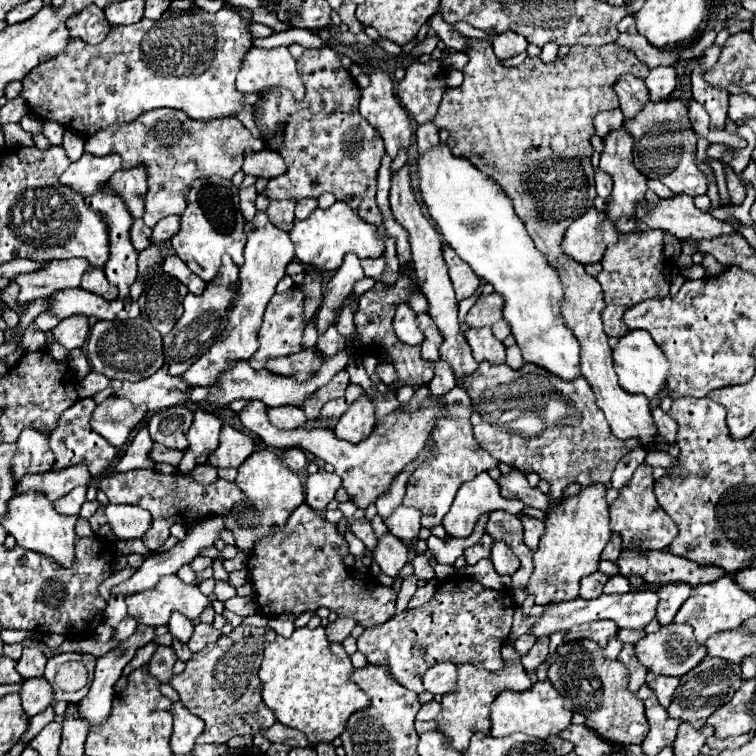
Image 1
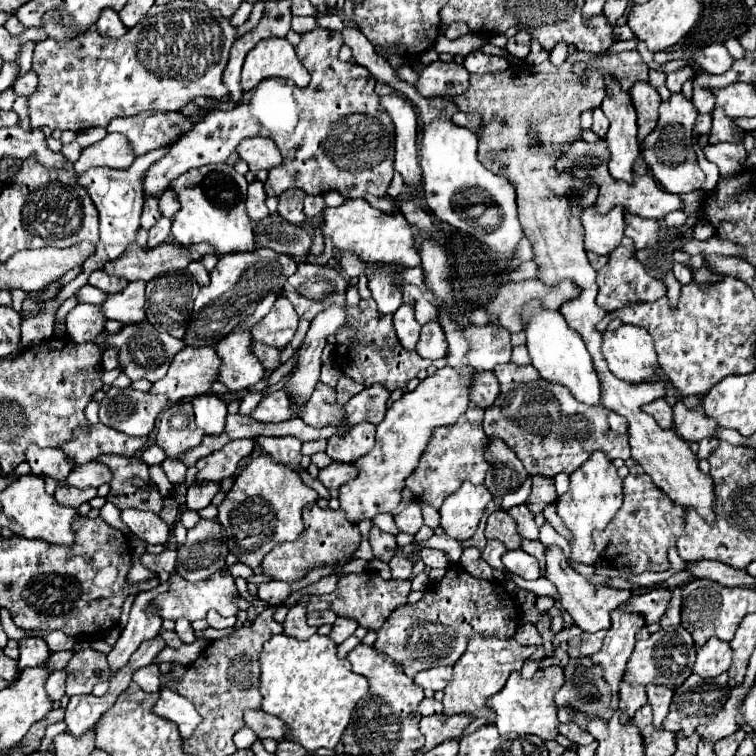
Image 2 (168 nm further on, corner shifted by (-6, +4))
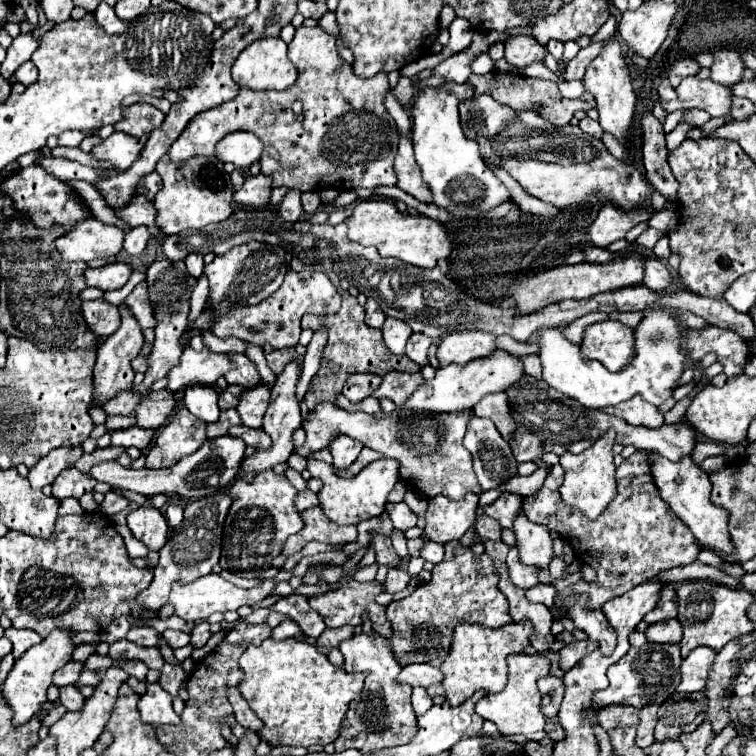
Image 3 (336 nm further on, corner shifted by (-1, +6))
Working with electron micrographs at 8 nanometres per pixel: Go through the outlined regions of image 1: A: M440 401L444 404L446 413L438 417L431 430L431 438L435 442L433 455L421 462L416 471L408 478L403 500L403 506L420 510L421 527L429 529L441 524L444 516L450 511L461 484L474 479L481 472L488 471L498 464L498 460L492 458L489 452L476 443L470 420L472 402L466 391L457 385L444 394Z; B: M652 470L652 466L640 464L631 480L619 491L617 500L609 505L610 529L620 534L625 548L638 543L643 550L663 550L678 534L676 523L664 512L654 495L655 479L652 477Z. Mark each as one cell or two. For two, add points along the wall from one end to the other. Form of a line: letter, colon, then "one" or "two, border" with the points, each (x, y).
A: one
B: one

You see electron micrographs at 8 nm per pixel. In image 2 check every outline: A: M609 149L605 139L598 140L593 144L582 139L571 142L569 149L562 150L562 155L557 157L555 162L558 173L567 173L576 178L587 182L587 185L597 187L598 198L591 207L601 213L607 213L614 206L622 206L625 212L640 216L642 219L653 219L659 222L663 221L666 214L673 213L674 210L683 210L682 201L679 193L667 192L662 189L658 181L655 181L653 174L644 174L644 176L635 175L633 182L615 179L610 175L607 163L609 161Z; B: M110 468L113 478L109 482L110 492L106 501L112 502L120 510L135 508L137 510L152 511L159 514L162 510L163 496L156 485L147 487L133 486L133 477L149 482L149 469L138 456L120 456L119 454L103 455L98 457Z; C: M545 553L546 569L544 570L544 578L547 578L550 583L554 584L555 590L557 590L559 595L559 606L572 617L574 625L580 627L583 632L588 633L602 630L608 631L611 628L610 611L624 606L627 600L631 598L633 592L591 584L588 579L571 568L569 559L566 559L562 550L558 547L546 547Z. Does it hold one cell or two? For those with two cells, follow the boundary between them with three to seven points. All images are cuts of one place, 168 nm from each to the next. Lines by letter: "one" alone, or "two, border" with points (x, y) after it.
A: one
B: one
C: one

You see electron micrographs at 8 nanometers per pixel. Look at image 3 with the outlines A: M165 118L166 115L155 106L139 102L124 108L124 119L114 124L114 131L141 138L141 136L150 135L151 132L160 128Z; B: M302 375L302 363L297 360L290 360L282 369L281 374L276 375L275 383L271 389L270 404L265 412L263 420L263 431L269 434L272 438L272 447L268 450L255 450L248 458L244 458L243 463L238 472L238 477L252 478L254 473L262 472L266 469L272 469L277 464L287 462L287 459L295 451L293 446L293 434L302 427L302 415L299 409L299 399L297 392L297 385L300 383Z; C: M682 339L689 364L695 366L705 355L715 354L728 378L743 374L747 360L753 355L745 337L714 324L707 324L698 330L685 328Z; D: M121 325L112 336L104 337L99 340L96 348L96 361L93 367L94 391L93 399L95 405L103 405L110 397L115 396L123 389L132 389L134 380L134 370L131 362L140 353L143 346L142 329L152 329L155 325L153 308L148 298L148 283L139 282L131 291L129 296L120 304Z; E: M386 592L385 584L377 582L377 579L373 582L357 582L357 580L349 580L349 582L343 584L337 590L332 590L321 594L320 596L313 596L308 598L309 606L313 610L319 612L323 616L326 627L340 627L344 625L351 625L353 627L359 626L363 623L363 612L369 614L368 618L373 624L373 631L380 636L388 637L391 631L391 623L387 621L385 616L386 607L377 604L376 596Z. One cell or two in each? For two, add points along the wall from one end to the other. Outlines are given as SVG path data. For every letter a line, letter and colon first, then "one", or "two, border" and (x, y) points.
A: one
B: one
C: one
D: two, border (120, 307), (123, 306), (133, 316), (141, 329)
E: one

